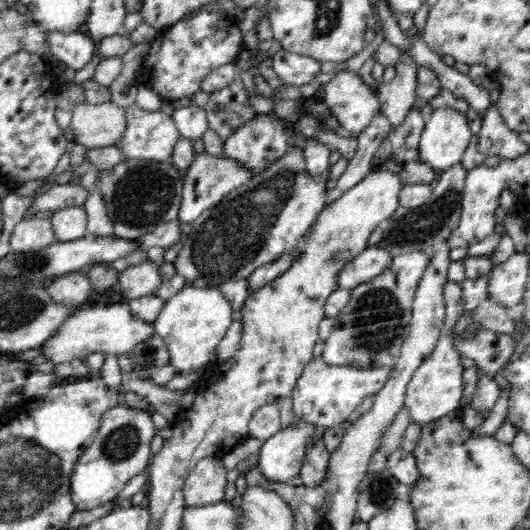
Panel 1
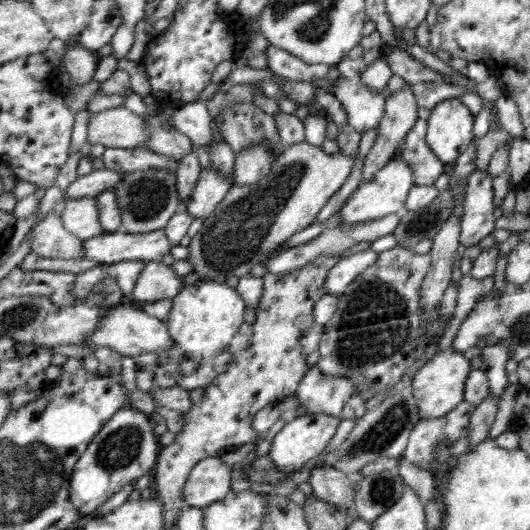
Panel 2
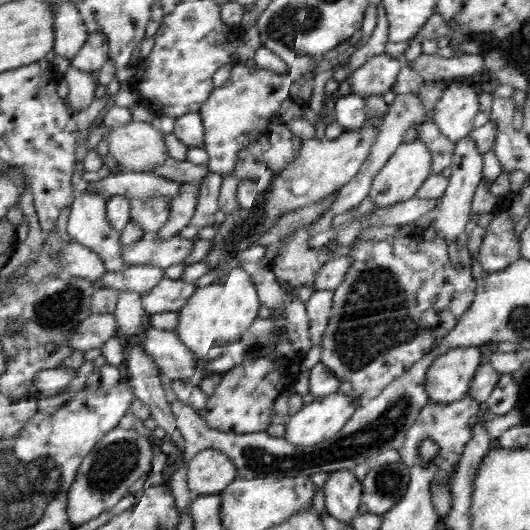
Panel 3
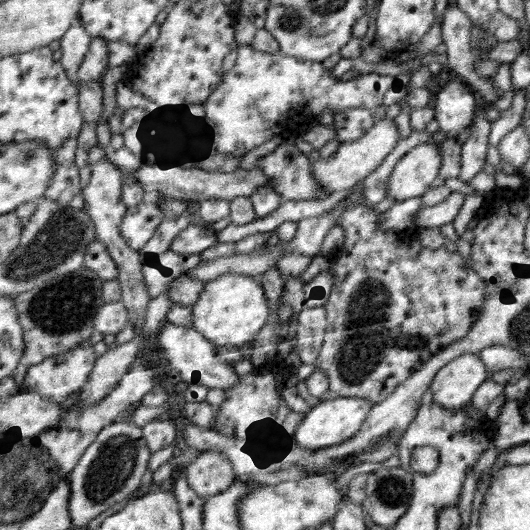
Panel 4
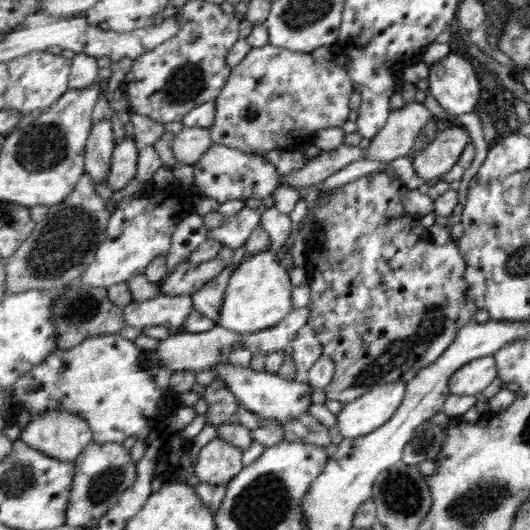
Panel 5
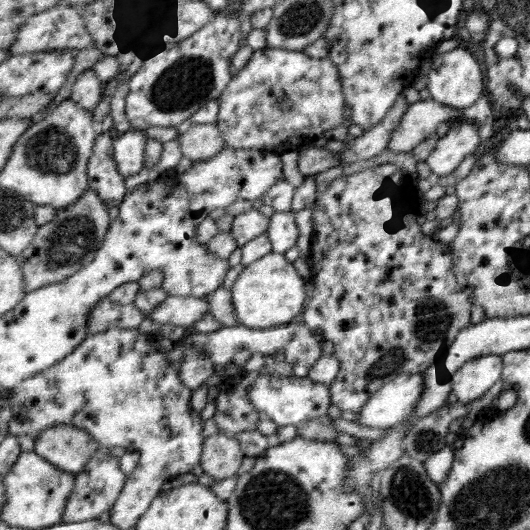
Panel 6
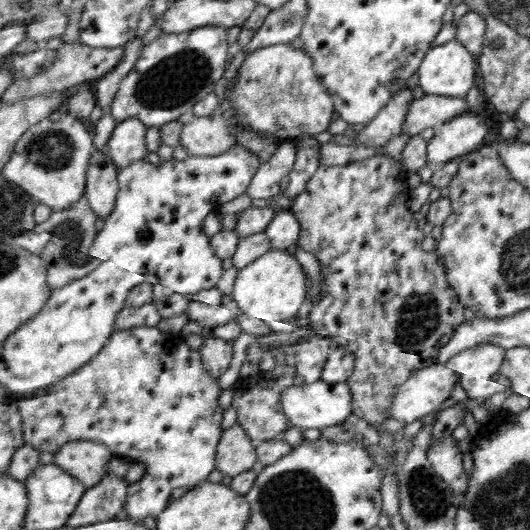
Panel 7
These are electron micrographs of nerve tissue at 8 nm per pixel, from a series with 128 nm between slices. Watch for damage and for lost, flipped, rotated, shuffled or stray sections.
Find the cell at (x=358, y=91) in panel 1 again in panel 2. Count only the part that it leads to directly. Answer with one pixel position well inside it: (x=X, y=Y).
(x=365, y=108)

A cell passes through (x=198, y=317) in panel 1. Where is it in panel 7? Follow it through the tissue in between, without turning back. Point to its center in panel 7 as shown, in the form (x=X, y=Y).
(x=271, y=290)

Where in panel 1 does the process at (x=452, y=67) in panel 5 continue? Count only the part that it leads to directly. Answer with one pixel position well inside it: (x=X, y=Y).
(x=446, y=135)

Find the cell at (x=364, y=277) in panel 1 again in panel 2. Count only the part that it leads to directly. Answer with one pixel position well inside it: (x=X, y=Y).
(x=347, y=270)

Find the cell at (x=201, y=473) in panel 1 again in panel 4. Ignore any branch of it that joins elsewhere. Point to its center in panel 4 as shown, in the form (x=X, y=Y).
(x=211, y=473)

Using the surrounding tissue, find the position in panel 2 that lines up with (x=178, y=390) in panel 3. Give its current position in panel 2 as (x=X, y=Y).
(x=181, y=381)

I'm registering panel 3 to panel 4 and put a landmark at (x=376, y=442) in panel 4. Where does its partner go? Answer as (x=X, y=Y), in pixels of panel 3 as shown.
(x=379, y=433)

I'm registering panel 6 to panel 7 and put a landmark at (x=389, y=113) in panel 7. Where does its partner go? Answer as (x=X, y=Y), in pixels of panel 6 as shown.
(x=398, y=116)

